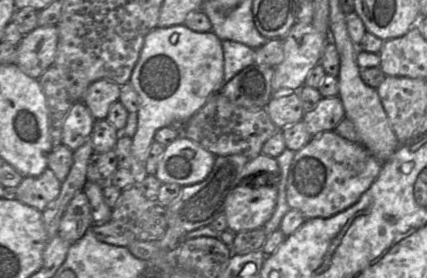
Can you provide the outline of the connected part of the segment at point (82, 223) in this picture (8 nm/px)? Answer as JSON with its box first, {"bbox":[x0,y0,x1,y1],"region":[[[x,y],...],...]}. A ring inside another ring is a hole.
{"bbox":[58,192,93,245],"region":[[[79,192],[71,200],[60,220],[58,236],[72,245],[93,225],[88,198],[84,192]]]}

